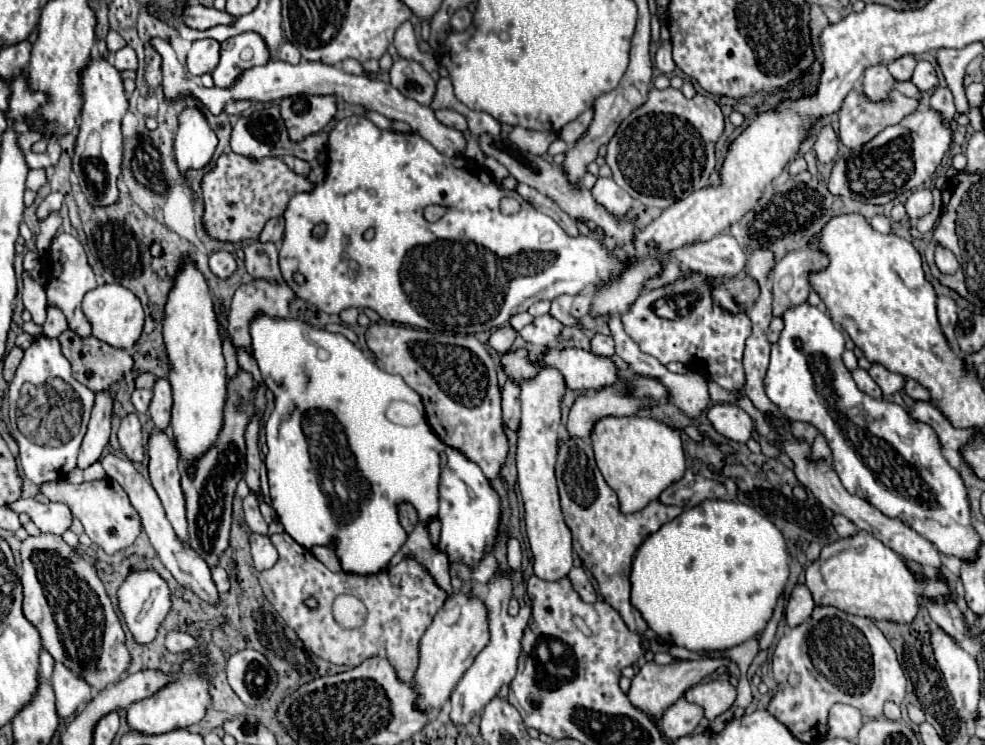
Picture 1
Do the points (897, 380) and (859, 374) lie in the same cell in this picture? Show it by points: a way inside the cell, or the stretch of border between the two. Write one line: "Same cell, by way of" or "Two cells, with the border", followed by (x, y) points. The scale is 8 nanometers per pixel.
Two cells, with the border (867, 371), (869, 373), (869, 376), (873, 378), (873, 380), (879, 385), (879, 388), (881, 388), (881, 390), (883, 391), (884, 397)

